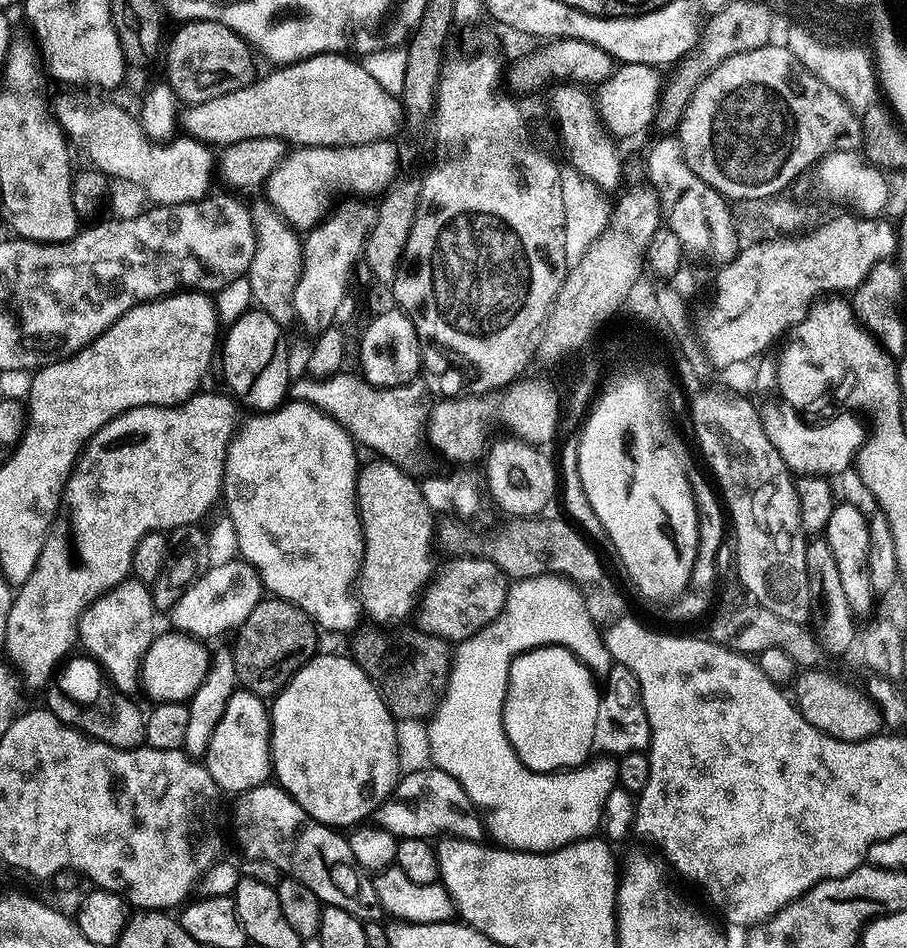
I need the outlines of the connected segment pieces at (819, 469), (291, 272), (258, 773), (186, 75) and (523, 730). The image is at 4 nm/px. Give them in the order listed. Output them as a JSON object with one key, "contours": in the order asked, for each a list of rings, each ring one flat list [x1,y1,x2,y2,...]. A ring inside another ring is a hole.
{"contours":[[[783,402,775,403,763,409,765,432,792,474,834,478,842,470,853,467,866,439,866,427,859,415,840,414,844,416,836,416,825,424,807,424,797,409]],[[266,198,251,201,250,211,256,231,256,250,254,262,250,262,248,267,247,278,250,282,250,290,253,291,255,307,261,312,270,314,270,318,275,320,291,321,293,319,292,295,300,277,301,233,293,228]],[[237,690,230,702,226,702,226,712,210,738,202,763,224,794,249,792,254,786,269,783,273,775,270,712,261,697,250,691]],[[190,20,179,25,180,28,172,36,172,41,167,41,166,52,168,48,168,76,166,76,166,82,174,90,177,101,183,102,185,105,189,104,201,104,202,102,210,102,210,98,222,98,222,94,230,94,234,90,246,87,247,84,253,79,254,73,252,73,252,56,250,46,247,41,244,41,237,32,230,30,226,26,222,26,222,22,217,20]],[[548,644,545,648,538,648,531,652,524,652,518,657,518,667,508,675,508,693,504,699,504,729,508,731,508,740,514,747,527,768,533,772,547,772,549,774,559,773,561,770,571,770,588,763,590,753,593,751,592,739,598,722,598,710,600,709,601,689,596,689,594,674,574,655,569,648,557,648,554,644]]]}

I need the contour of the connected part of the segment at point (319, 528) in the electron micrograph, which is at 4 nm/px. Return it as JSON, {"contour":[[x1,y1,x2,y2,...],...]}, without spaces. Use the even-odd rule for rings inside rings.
{"contour":[[293,400,291,402,285,403,282,408,282,413,284,412,284,432,280,432,280,428,276,424,272,424,272,416,268,414,252,414,249,415,249,420,243,421,242,427,236,436,233,437,231,444,228,445,228,453,226,454,226,462,224,463,224,486,222,489,222,508,228,511,228,520,232,523,232,532,236,535,236,548,238,551,239,559,244,560,253,571,260,576,260,583,263,584,265,593,271,594,273,597,285,600,288,603,292,603,294,606,301,608,306,615,313,621,317,629,323,630,324,628,328,632,352,632,357,631,356,623,362,620,362,609,358,603,357,597,354,595,354,581,357,579,358,573,360,571,360,563,364,561,364,532,360,529,360,516,356,513,356,473,358,471,358,459,356,460,356,451,358,451,357,445,354,443,351,436,348,435,348,429,344,428,332,417,328,416,327,413,321,410,321,408,315,408,313,404,307,404,306,402,298,402]]}

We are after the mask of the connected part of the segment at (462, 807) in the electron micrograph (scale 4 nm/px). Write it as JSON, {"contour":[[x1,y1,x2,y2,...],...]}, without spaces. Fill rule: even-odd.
{"contour":[[435,766,427,767,420,768,417,772,405,771,401,775,388,801,374,813,375,823,402,840,426,840,449,834,459,837,460,840,483,841,486,836,486,820,470,794,466,794,466,790,462,790,460,783,450,778,450,774]]}

